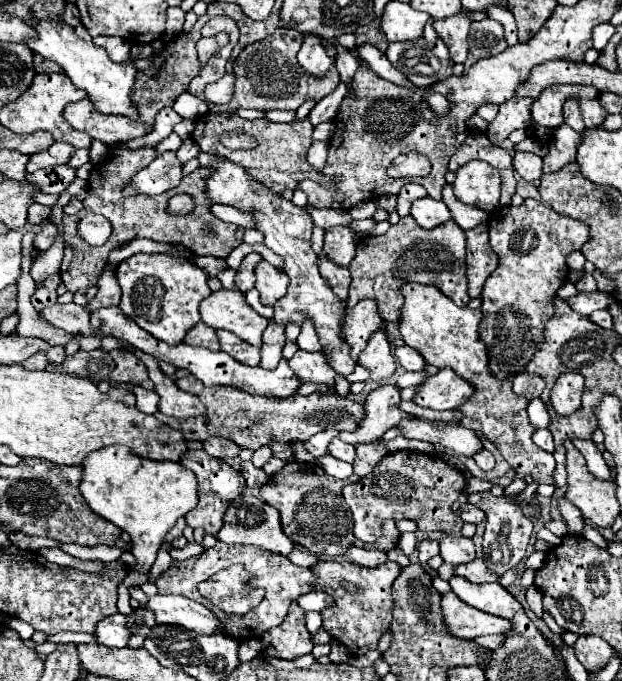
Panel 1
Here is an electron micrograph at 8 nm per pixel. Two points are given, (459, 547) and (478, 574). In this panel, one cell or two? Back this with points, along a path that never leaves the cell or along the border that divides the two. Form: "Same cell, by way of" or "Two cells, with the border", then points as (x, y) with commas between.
Two cells, with the border (455, 566), (461, 564), (468, 564), (469, 562), (475, 560), (476, 557)

